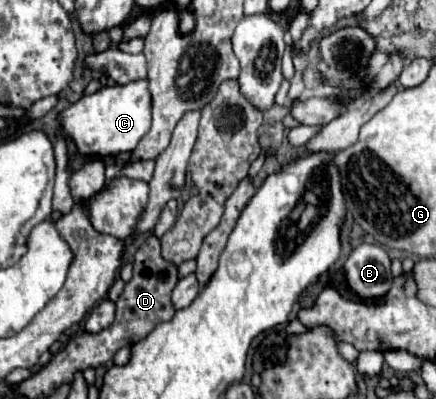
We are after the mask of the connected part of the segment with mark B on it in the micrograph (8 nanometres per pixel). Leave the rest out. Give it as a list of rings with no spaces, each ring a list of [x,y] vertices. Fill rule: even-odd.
[[[358,245],[346,265],[346,281],[360,297],[382,297],[392,287],[390,257],[380,245]]]

